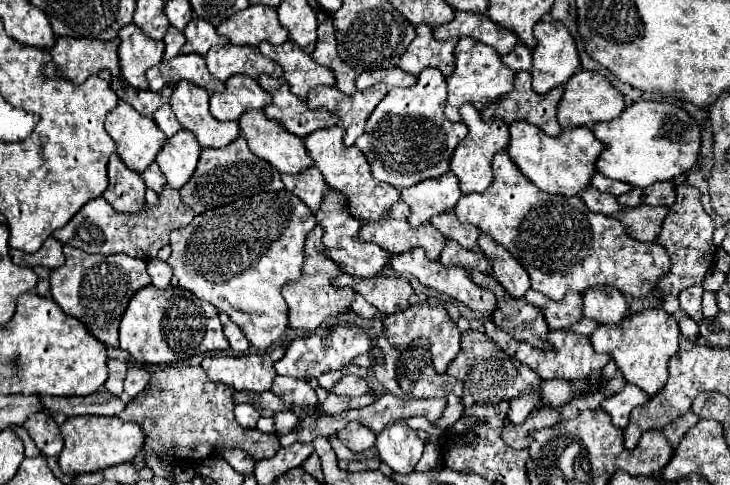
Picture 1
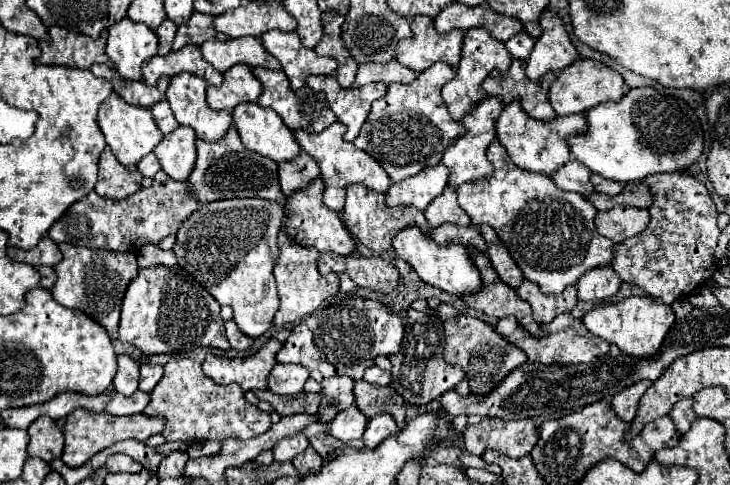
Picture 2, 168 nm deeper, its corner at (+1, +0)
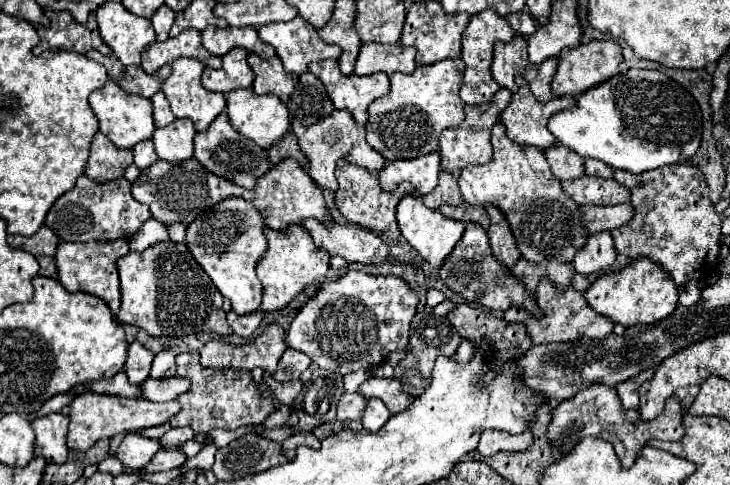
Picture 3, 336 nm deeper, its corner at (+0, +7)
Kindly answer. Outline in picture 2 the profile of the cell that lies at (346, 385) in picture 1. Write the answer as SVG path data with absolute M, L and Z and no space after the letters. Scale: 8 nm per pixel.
M357 380L353 386L355 394L355 406L363 410L363 406L375 406L373 410L367 410L373 414L391 414L395 422L403 428L405 426L405 402L393 388L383 388L377 384L369 384L365 380Z

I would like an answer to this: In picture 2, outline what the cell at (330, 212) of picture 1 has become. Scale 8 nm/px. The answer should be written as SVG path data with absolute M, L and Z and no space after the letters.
M317 178L315 182L311 182L311 186L307 186L307 190L295 192L295 196L287 198L285 210L289 212L289 220L285 222L285 232L289 232L295 238L295 242L303 242L303 246L311 246L317 252L351 256L355 254L355 242L349 230L345 228L341 216L323 204L323 192L325 192L325 184L321 178Z

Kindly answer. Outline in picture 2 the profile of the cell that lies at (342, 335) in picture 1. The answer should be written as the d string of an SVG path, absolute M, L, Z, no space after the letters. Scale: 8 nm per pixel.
M345 296L341 302L329 304L327 308L315 312L315 316L305 318L299 322L293 330L291 336L287 338L285 346L277 352L277 362L279 364L301 364L307 370L319 370L323 376L335 376L343 374L353 380L363 378L363 370L373 364L373 358L379 354L395 354L401 348L401 338L403 338L403 322L399 316L395 316L387 306L375 300L365 300L359 296Z

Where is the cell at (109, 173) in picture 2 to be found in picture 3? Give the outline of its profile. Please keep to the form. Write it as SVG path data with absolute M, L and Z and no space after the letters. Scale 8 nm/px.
M96 133L90 147L90 157L84 167L84 175L96 183L106 183L124 175L124 169L132 163L132 151L112 145L104 133Z

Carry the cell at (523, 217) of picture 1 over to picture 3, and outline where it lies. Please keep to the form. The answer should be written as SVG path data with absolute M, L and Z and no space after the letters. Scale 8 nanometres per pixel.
M496 123L492 127L494 157L486 165L466 167L458 177L458 187L466 203L472 205L496 205L506 215L518 249L524 259L542 263L544 259L560 259L570 263L574 253L584 247L588 233L580 227L578 205L560 191L560 181L550 173L548 161L542 149L530 145L512 143L506 135L506 127Z

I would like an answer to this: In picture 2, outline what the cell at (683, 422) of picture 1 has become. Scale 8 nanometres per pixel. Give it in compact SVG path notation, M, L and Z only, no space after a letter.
M685 398L685 400L677 402L675 408L669 414L671 420L673 420L673 424L675 424L675 428L677 428L677 432L679 432L679 436L683 436L691 428L691 424L695 422L695 418L697 418L691 402L693 402L691 398Z

